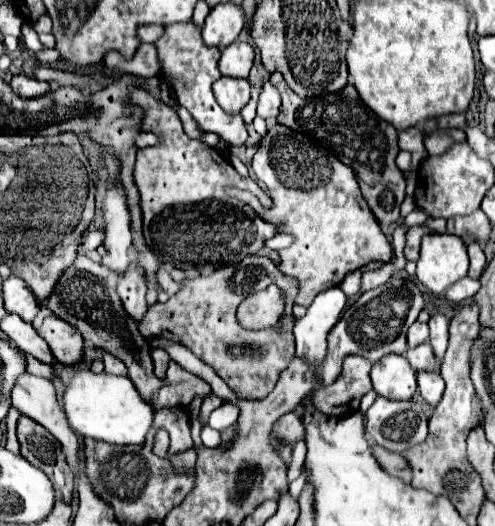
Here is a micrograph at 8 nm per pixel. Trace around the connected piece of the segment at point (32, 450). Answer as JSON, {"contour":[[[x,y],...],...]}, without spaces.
{"contour":[[[24,415],[18,419],[18,441],[22,457],[26,457],[34,467],[42,469],[62,493],[64,501],[70,503],[74,475],[64,461],[58,441],[42,425]]]}

